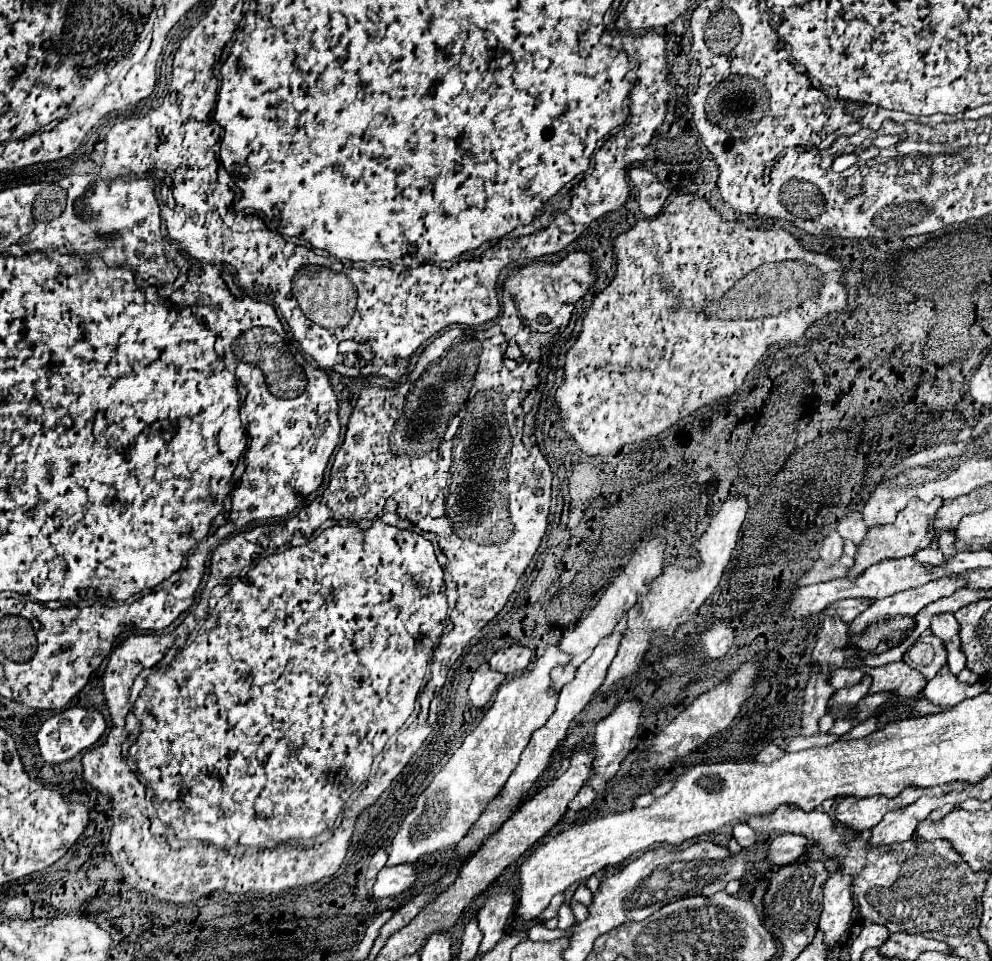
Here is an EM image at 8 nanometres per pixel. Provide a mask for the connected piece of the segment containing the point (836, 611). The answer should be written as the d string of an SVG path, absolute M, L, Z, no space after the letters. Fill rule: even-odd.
M843 599L843 601L831 605L829 609L825 609L821 615L823 617L827 617L827 615L829 617L839 617L839 619L843 619L845 625L849 625L869 603L873 603L873 601L867 601L867 599Z

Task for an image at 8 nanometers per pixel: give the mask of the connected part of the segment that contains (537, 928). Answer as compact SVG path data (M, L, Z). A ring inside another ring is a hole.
M535 924L528 930L528 939L534 942L545 942L545 941L552 941L554 939L568 936L573 931L573 926L569 929L563 931L560 929L550 930L546 928L543 924Z

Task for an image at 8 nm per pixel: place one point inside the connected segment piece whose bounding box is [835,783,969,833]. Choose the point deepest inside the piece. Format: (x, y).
(856, 814)

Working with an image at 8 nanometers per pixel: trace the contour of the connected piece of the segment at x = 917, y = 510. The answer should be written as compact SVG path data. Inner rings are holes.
M911 499L909 505L897 515L893 525L885 525L885 527L873 527L865 539L859 543L857 547L857 555L855 555L855 565L849 569L847 577L849 579L857 579L867 567L883 561L883 559L901 559L907 555L913 555L919 549L925 549L931 545L933 539L933 519L937 509L943 505L941 499L933 499L931 503L923 503L919 499Z

